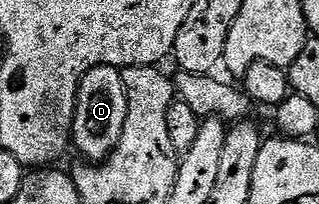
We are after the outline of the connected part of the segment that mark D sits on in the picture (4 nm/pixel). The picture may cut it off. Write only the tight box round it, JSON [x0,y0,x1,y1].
[71,67,126,161]

